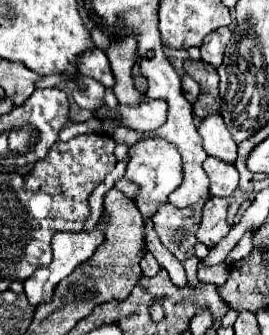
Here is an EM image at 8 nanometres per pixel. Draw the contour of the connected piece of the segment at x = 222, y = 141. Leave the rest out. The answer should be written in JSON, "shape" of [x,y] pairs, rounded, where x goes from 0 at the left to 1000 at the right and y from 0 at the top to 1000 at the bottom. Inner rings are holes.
{"shape":[[[818,340],[766,346],[751,358],[736,394],[758,412],[758,448],[773,454],[773,466],[818,472],[855,490],[877,484],[877,424],[862,418]]]}

